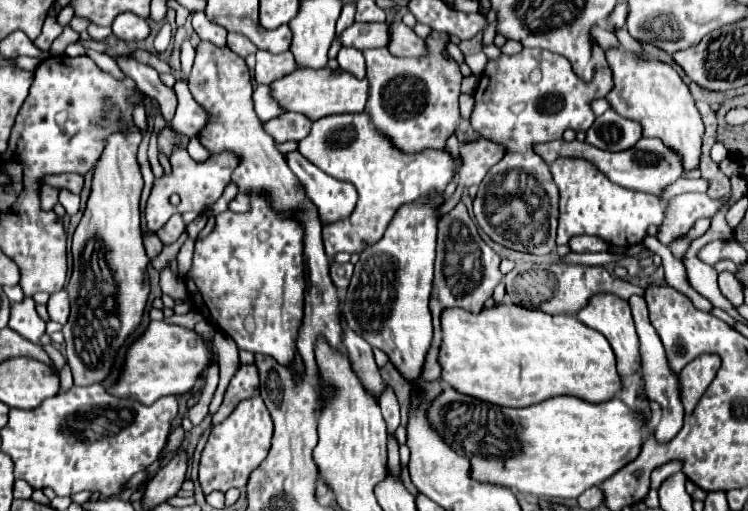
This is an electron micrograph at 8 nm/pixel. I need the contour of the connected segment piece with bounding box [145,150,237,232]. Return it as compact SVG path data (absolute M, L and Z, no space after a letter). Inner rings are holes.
M177 150L171 154L169 158L171 166L173 166L173 172L171 174L163 174L163 178L155 178L155 184L151 188L151 196L147 200L147 208L145 208L145 216L147 216L147 226L149 230L157 232L175 212L205 212L209 206L213 206L225 186L231 182L231 172L237 168L237 156L233 156L231 152L223 152L221 156L213 156L207 160L207 162L195 162L187 150ZM171 194L179 194L181 196L181 204L179 206L171 206L169 202L169 196ZM193 198L193 200L189 200Z

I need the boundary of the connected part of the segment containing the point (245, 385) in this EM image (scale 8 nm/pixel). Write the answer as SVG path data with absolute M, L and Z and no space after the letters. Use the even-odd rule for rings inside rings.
M241 364L239 370L235 372L235 376L233 376L229 388L227 388L227 392L225 392L221 408L213 416L213 424L223 422L237 408L239 402L243 402L247 398L259 396L259 386L261 384L259 384L257 366L255 364Z

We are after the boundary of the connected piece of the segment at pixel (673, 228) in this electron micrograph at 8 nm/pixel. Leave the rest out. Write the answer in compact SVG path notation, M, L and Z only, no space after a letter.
M681 194L669 200L669 206L665 208L665 220L657 232L657 240L669 246L673 240L685 236L699 218L713 218L729 200L731 194L723 198L709 198L707 194Z

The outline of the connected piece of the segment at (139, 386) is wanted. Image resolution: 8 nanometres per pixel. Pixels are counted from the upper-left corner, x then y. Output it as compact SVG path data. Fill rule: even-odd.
M151 322L147 332L129 348L125 358L125 370L121 372L117 384L109 390L121 398L133 398L143 404L153 404L163 396L183 396L189 394L195 384L203 378L213 360L213 346L203 340L195 330L169 324Z

